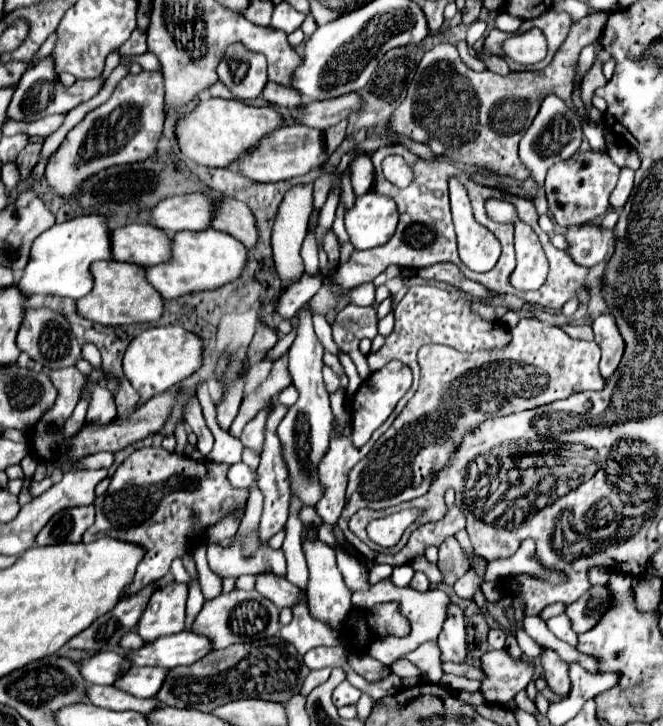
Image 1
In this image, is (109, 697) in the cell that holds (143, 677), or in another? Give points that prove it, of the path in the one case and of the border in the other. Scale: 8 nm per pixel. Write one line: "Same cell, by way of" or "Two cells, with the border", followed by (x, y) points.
Two cells, with the border (113, 685), (115, 688), (118, 688), (123, 692), (127, 692), (127, 694), (136, 696), (138, 699), (149, 699), (155, 697)

